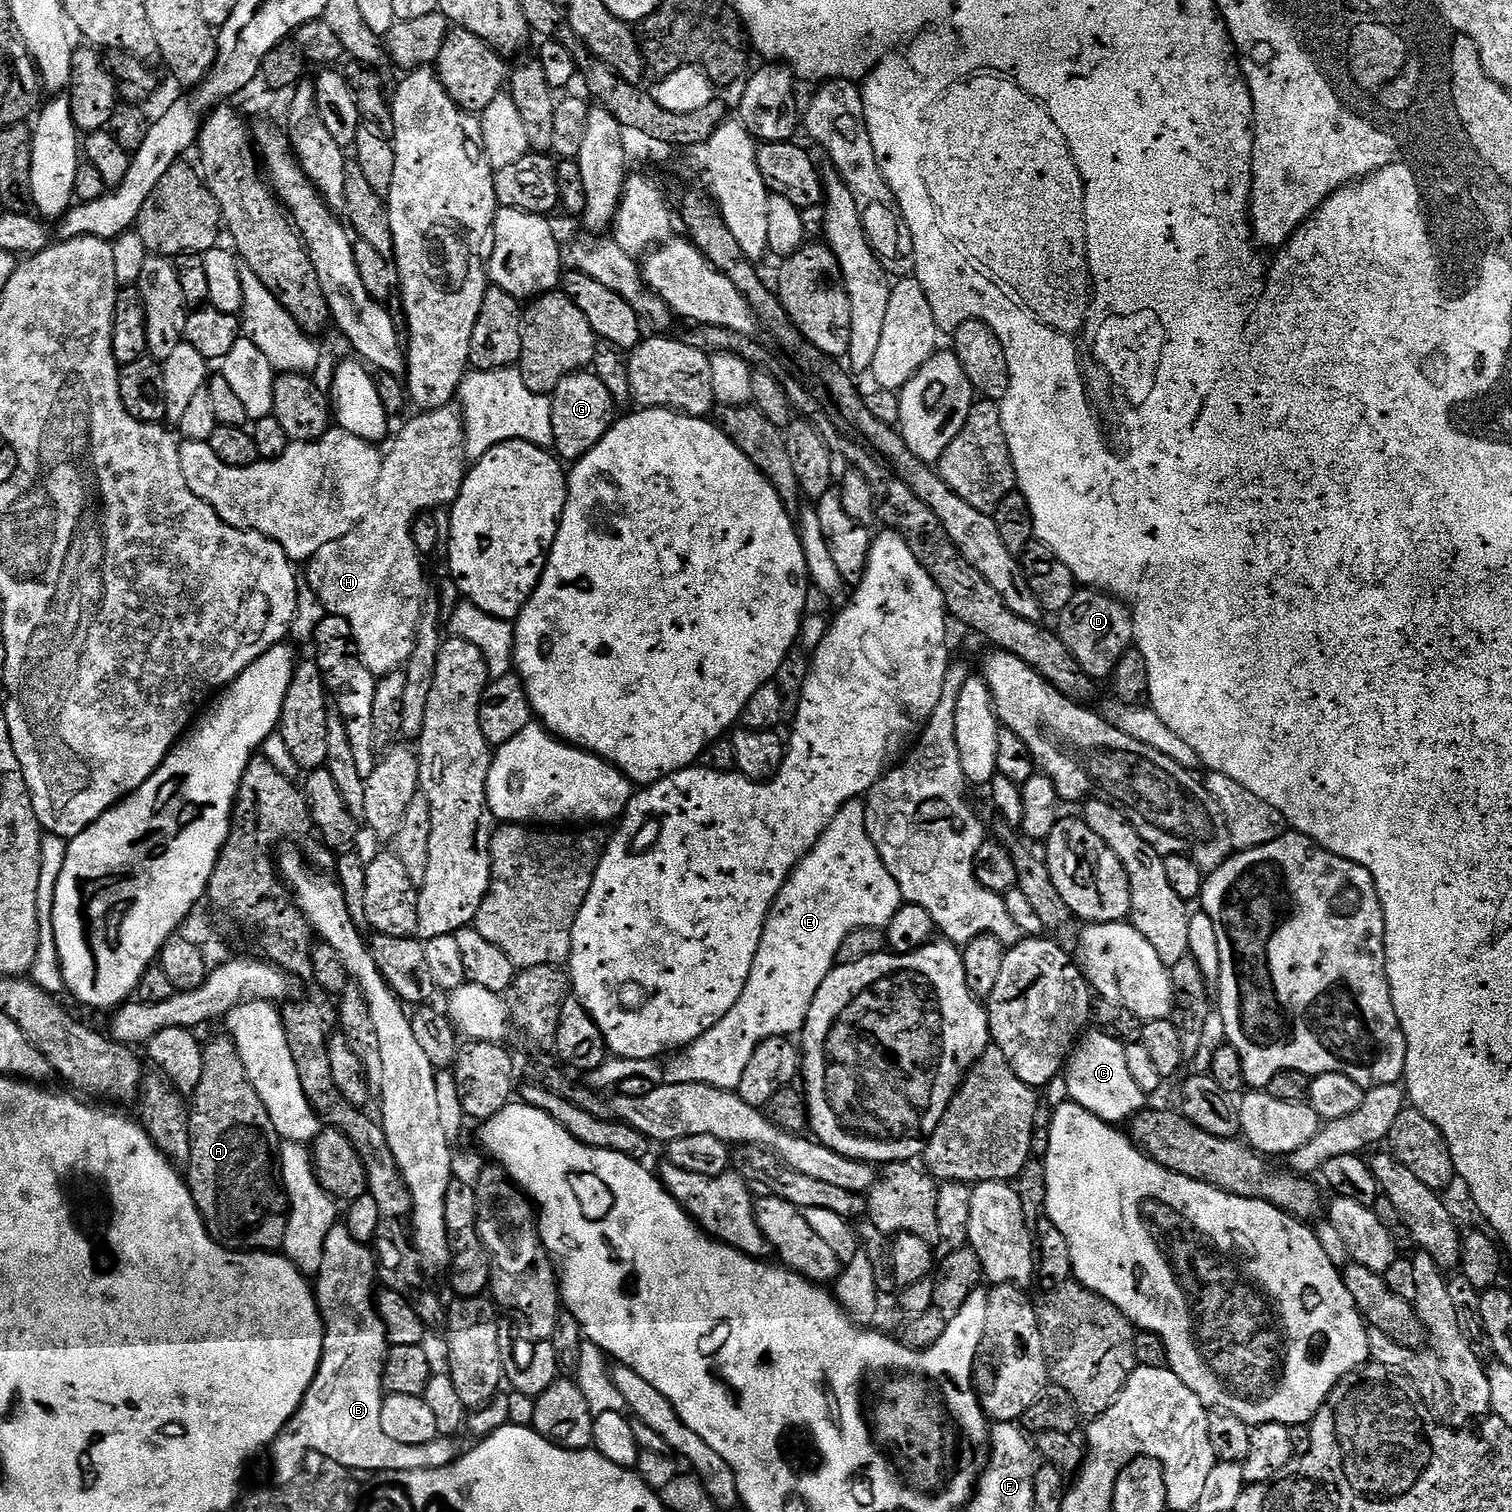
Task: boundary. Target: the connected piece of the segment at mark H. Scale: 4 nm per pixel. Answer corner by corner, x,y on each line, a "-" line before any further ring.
449,406
447,408
434,408
431,410
421,411
420,416
416,416
413,420
408,420
404,424
404,429
397,434
396,437
391,437
392,445
389,446
388,452
383,453
380,469
378,470
378,482
374,486
374,498
372,504
368,508
368,513
356,524
354,530
350,530
350,534
346,534
341,540
334,542
326,542
326,546
322,546
322,550
318,550
313,554
312,559
307,561
306,568
308,568
308,584
307,587
316,595
316,599
320,601
321,606
324,607
325,613
334,616
344,616
346,622
350,622
350,630
352,631
352,640
356,644
356,652
360,656
360,660
366,666
366,670
370,670
373,676
379,678
385,676
390,672
396,672
403,669
404,665
408,663
410,654
416,645
416,631
418,630
418,622
420,615
424,609
424,602
426,593
424,593
424,564
422,553
416,546
416,537
414,535
414,525
421,514
428,514
431,508
447,509
458,498
458,494
464,485
464,478
466,475
466,465
469,463
468,455
464,452
464,418
456,406

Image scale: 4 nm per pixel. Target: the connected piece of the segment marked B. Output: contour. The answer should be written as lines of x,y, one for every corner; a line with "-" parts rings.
347,1226
330,1230
322,1270
314,1280
316,1303
326,1325
324,1353
302,1406
270,1445
272,1464
283,1478
299,1474
310,1452
334,1458
345,1470
357,1468
367,1474
441,1468
456,1460
455,1439
437,1438
422,1446
406,1446
394,1442
382,1430
382,1402
386,1395
384,1360
388,1356
390,1333
376,1311
376,1268
378,1260
373,1249
356,1241

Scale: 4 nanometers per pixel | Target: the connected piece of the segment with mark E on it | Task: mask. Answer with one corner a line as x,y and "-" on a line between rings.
859,799
845,804
843,810
832,819
832,824
817,838
816,844
800,859
793,872
788,874
788,881
768,910
762,942
738,1002
713,1028
706,1030
706,1034
669,1059
673,1060
664,1068
663,1083
705,1084
715,1088
739,1089
746,1065
750,1063
750,1058
754,1058
754,1050
762,1041
772,1036
792,1038
795,1032
796,1035
803,1033
804,1021
808,1019
814,994
818,994
818,986
822,986
837,963
836,956
843,940
852,931
862,927
887,929
894,914
898,914
902,897
898,882
894,882
890,870
886,870
868,833
864,810
865,805

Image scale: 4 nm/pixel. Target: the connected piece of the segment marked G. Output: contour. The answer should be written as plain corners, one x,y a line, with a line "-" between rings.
592,370
571,372
562,378
550,399
554,422
554,452
564,462
581,460
587,452
594,450
594,446
598,446
598,442
602,442
604,435
612,429
618,416
616,401

